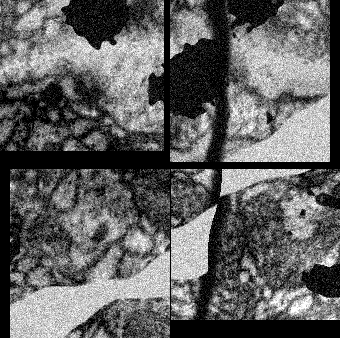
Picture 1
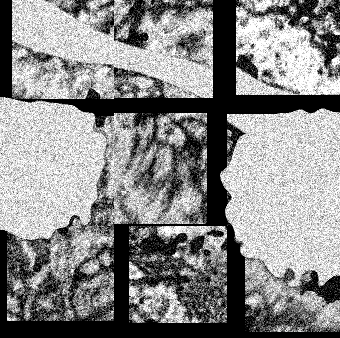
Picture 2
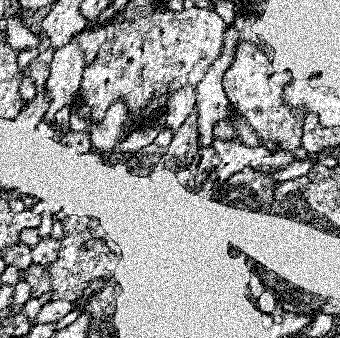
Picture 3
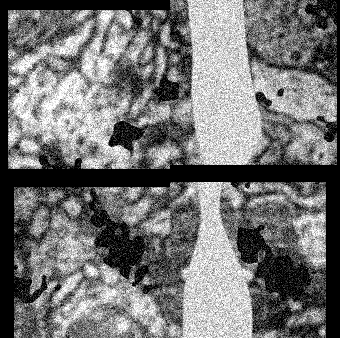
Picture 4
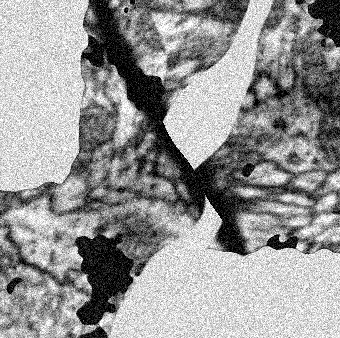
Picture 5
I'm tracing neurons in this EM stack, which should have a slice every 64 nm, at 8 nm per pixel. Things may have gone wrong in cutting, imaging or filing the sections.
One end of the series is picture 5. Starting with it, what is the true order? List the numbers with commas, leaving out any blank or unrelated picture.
5, 2, 4, 1, 3

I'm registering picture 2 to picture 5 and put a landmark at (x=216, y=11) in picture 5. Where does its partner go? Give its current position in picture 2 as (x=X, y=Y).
(x=138, y=317)

